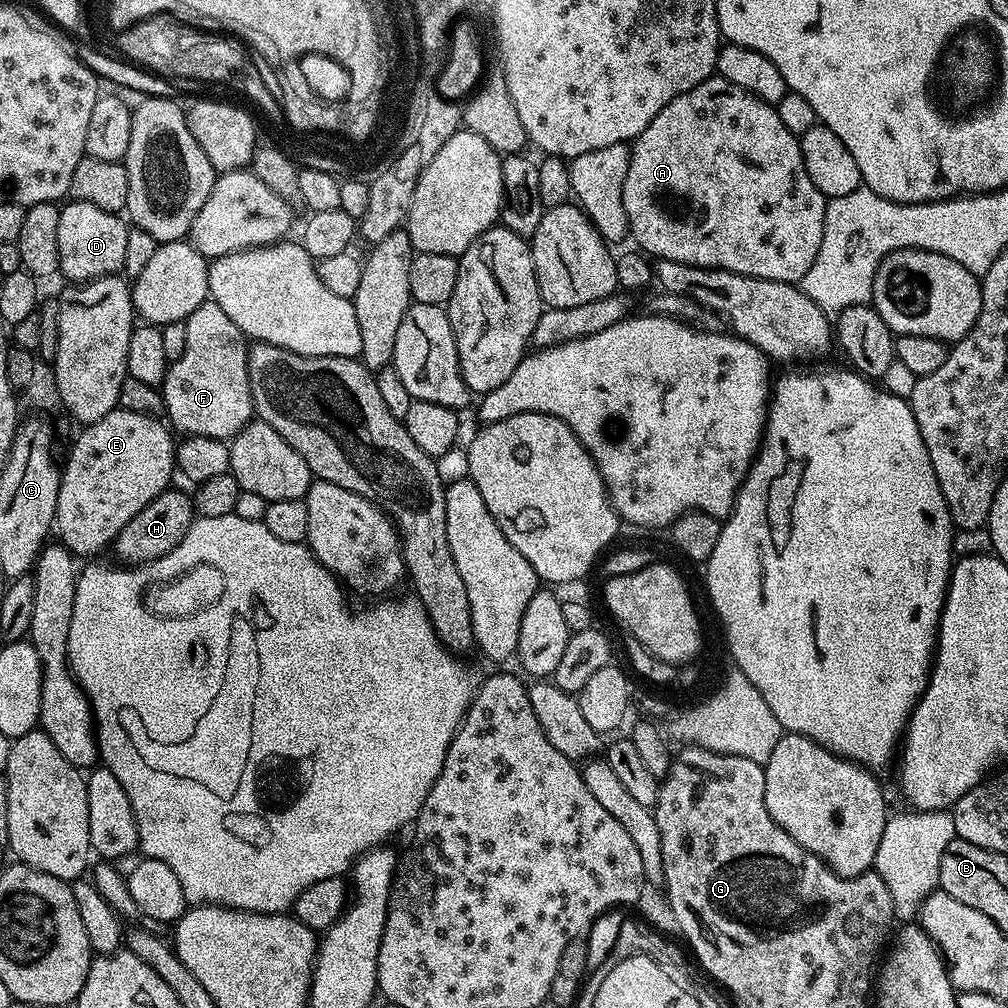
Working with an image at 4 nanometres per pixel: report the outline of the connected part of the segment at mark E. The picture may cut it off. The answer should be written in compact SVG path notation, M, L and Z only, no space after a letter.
M119 406L110 414L106 414L106 418L98 418L98 422L81 427L79 431L80 437L73 442L72 449L68 452L68 461L63 461L62 464L54 528L57 533L60 531L60 536L58 536L59 543L63 544L72 553L73 557L88 556L84 558L92 558L95 557L92 556L95 552L102 551L107 544L109 547L115 541L117 534L122 530L122 526L126 526L126 522L130 522L130 518L134 518L134 514L138 514L138 510L142 510L142 506L154 502L154 498L158 498L158 494L168 491L173 483L172 472L174 476L174 469L176 468L176 444L174 439L172 440L173 433L170 431L169 425L163 419L147 416L146 414L134 414L130 410Z

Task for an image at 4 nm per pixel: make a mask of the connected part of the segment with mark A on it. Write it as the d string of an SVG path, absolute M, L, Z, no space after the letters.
M713 74L709 80L703 80L698 86L694 86L694 90L686 90L686 94L682 94L678 98L674 98L674 102L670 102L664 109L659 112L650 122L650 126L646 126L646 130L642 130L642 134L637 136L631 145L632 157L630 158L630 170L626 170L626 182L622 186L622 202L626 206L626 218L628 219L628 231L631 239L637 240L639 247L643 249L649 257L656 260L669 260L670 262L682 262L688 264L692 268L721 268L722 270L730 270L738 274L746 274L754 278L766 278L767 280L777 280L778 282L786 282L787 284L796 284L806 274L806 270L810 270L810 266L814 262L814 258L818 258L818 250L822 246L822 234L824 233L824 219L826 218L826 210L828 205L826 198L818 190L818 186L814 186L814 182L810 182L810 174L806 174L806 166L802 162L802 150L800 149L800 141L790 130L786 130L786 125L782 123L782 118L778 118L775 107L766 102L762 102L753 92L742 90L742 86L734 86L734 82L730 82L726 78L722 78L718 74Z

